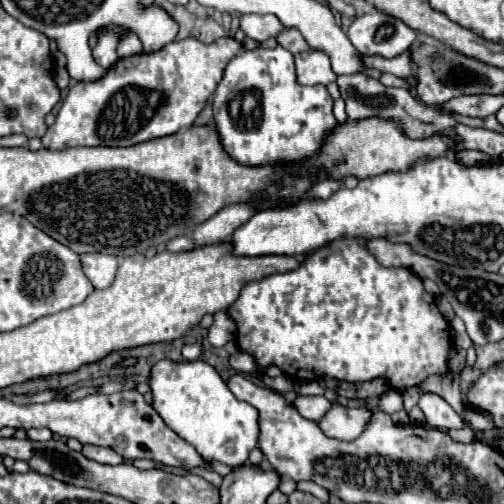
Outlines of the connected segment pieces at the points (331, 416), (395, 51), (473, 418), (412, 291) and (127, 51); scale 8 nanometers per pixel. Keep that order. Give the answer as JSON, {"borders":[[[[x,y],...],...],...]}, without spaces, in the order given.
{"borders":[[[[332,403],[332,407],[326,411],[318,425],[328,437],[352,441],[360,435],[360,431],[364,431],[368,417],[370,413],[360,407],[344,407],[340,403]]],[[[372,11],[358,15],[352,21],[348,39],[362,55],[392,59],[410,49],[416,39],[416,31],[388,13]]],[[[466,407],[462,415],[464,415],[464,419],[470,423],[470,427],[472,427],[474,431],[490,431],[490,429],[494,427],[490,415],[484,415],[482,411],[476,411],[476,409],[472,409],[472,407]]],[[[340,239],[340,243],[332,243],[332,247],[322,247],[320,251],[308,253],[306,259],[300,263],[298,269],[288,271],[288,273],[274,273],[268,275],[260,281],[246,283],[244,289],[240,291],[240,297],[230,305],[228,313],[238,325],[238,345],[242,351],[248,351],[250,355],[256,355],[260,359],[260,369],[266,371],[270,365],[280,367],[292,381],[314,381],[318,377],[332,377],[338,381],[348,381],[348,383],[364,383],[372,381],[376,377],[386,377],[390,381],[390,387],[396,391],[404,391],[406,387],[418,385],[432,373],[446,373],[448,371],[448,355],[452,349],[452,337],[450,337],[450,325],[448,321],[440,315],[434,297],[424,291],[422,279],[412,273],[406,267],[382,267],[376,257],[366,249],[360,239]]],[[[130,33],[128,39],[120,39],[120,47],[118,47],[118,57],[120,59],[140,55],[140,53],[142,53],[142,43],[134,33]]]]}

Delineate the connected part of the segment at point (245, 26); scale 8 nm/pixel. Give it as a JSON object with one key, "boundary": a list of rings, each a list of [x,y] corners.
{"boundary":[[[242,15],[240,29],[246,37],[262,43],[268,37],[276,37],[276,31],[280,31],[280,23],[276,23],[274,15]]]}

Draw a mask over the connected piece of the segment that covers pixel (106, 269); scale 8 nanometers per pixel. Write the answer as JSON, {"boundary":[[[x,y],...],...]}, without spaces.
{"boundary":[[[86,253],[80,255],[80,261],[82,261],[84,275],[90,279],[90,283],[96,289],[106,289],[108,285],[112,285],[112,279],[118,269],[116,257],[104,253]]]}

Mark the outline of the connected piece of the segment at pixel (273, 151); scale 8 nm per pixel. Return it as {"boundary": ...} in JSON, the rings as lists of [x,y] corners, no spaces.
{"boundary":[[[276,45],[274,49],[258,47],[254,51],[244,51],[232,57],[212,99],[214,123],[220,135],[220,145],[230,159],[248,167],[292,167],[318,157],[326,135],[332,133],[338,125],[332,113],[332,105],[334,99],[324,85],[306,87],[296,81],[294,57],[280,45]]]}

